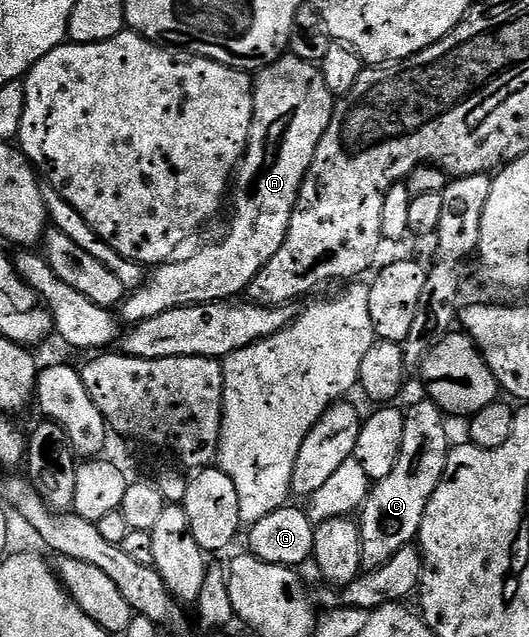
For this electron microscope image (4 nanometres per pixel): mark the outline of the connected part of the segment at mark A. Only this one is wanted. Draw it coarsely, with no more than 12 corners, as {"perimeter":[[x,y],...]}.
{"perimeter":[[290,53],[253,86],[231,224],[158,264],[124,324],[234,300],[285,245],[337,99]]}

